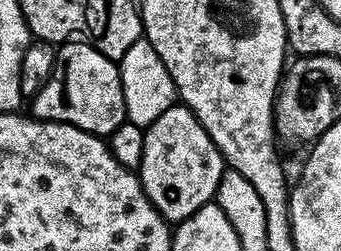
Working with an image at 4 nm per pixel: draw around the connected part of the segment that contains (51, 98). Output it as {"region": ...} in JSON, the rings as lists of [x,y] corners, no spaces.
{"region":[[[80,40],[58,45],[53,74],[41,90],[30,97],[30,115],[36,120],[56,120],[72,124],[94,136],[109,138],[127,120],[123,87],[116,61],[105,58],[101,50]]]}

